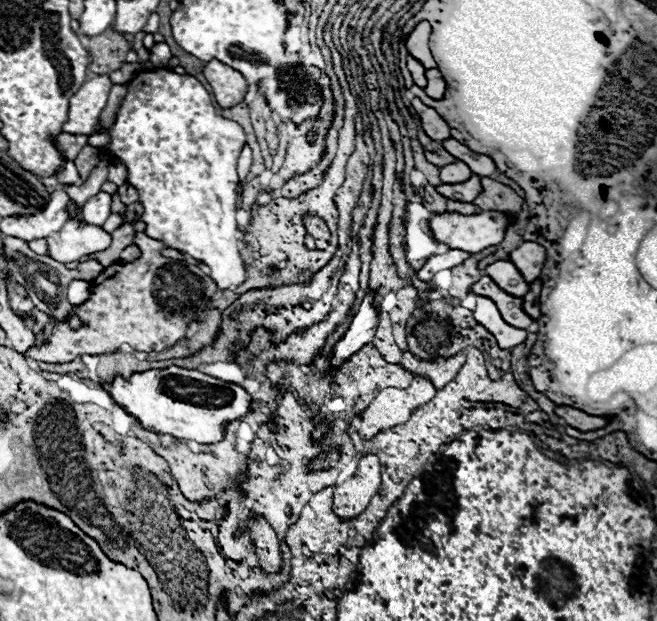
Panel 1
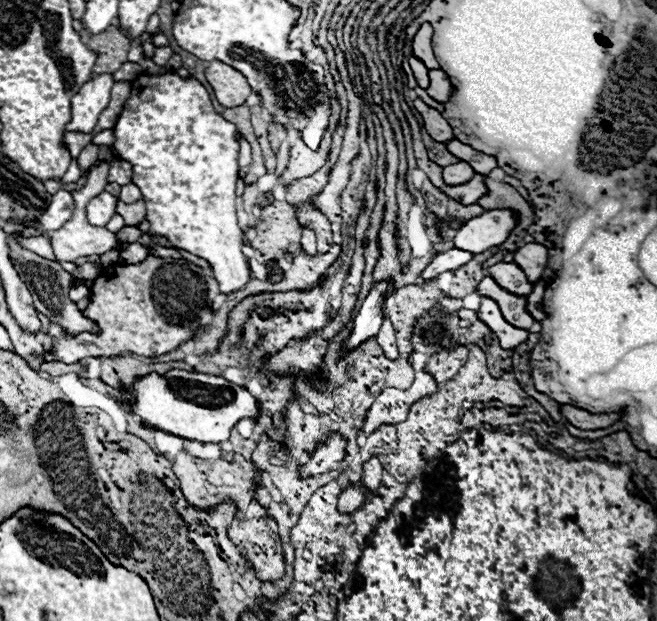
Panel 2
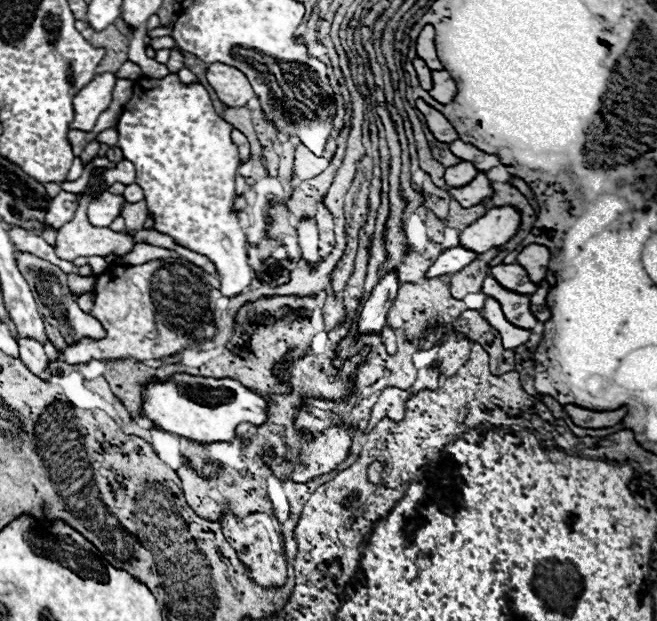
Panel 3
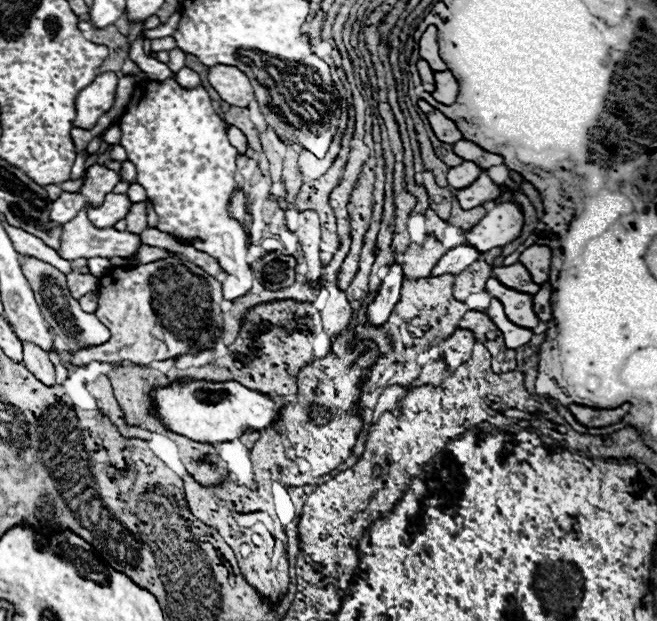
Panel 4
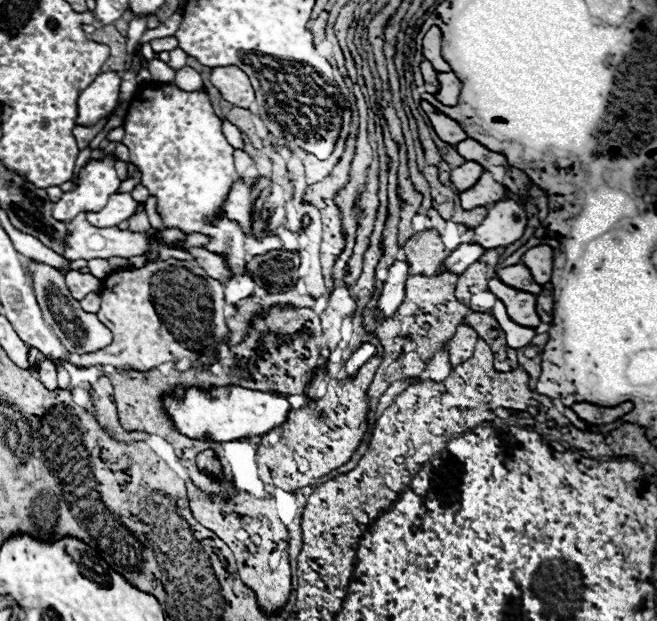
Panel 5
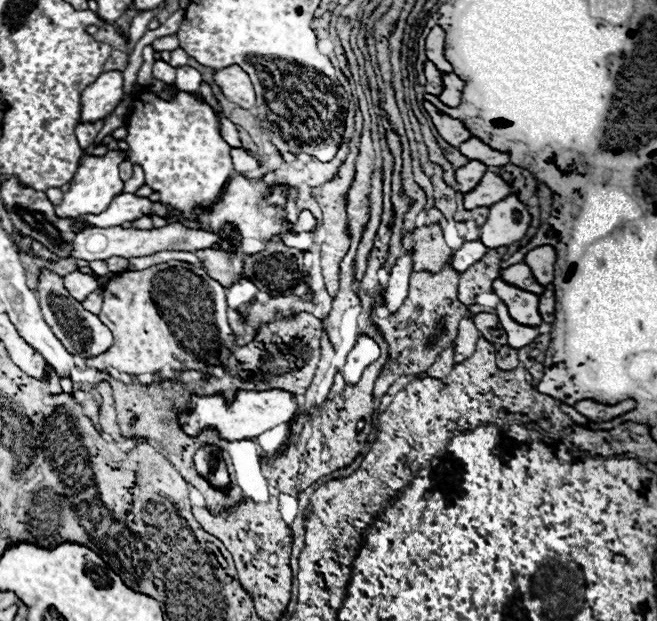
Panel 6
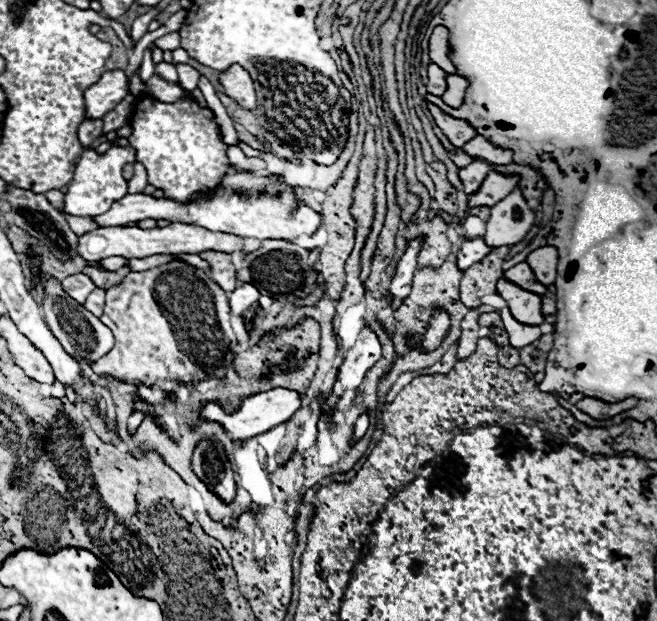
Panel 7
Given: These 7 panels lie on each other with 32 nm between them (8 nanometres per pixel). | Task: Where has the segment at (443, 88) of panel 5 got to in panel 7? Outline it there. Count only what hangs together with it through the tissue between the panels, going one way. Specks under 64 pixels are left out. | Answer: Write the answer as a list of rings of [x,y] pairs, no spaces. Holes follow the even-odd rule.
[[[448,74],[448,82],[446,82],[446,92],[440,96],[448,106],[458,108],[464,102],[464,90],[466,90],[468,82],[456,74]]]

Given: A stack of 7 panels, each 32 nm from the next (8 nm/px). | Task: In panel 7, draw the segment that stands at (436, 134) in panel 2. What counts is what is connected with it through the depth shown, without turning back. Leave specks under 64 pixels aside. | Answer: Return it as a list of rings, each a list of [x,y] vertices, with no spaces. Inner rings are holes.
[[[426,102],[426,108],[428,108],[428,112],[432,114],[434,124],[444,132],[444,136],[446,136],[454,146],[460,148],[460,144],[464,144],[464,142],[472,140],[472,136],[476,136],[476,132],[468,126],[466,120],[452,118],[452,116],[444,114],[438,106],[434,106],[434,104],[430,104],[430,102]]]

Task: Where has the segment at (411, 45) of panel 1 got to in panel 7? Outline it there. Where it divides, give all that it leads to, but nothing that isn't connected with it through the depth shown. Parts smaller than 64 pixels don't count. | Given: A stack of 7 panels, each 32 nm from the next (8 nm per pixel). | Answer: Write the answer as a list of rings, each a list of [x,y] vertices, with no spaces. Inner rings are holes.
[[[436,26],[434,32],[430,34],[430,40],[428,40],[428,54],[430,54],[430,60],[440,66],[446,74],[448,72],[456,72],[454,64],[450,62],[448,58],[448,30],[444,26]]]

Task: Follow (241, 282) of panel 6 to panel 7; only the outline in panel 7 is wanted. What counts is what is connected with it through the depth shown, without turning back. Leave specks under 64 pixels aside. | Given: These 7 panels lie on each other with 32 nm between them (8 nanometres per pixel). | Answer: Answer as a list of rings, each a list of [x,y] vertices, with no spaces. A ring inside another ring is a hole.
[[[244,282],[244,284],[236,286],[234,292],[228,292],[228,302],[230,302],[232,312],[236,312],[240,318],[244,318],[244,322],[250,322],[252,306],[256,306],[256,302],[258,302],[258,290],[256,290],[256,286]]]

